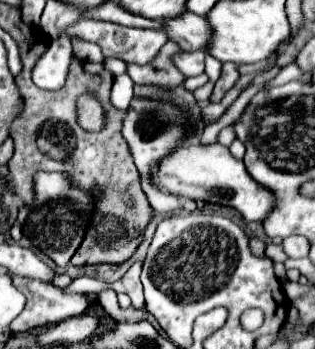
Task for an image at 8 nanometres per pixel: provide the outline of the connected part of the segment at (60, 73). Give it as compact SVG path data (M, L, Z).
M68 37L56 39L34 65L34 85L40 89L60 89L72 65L72 45Z

